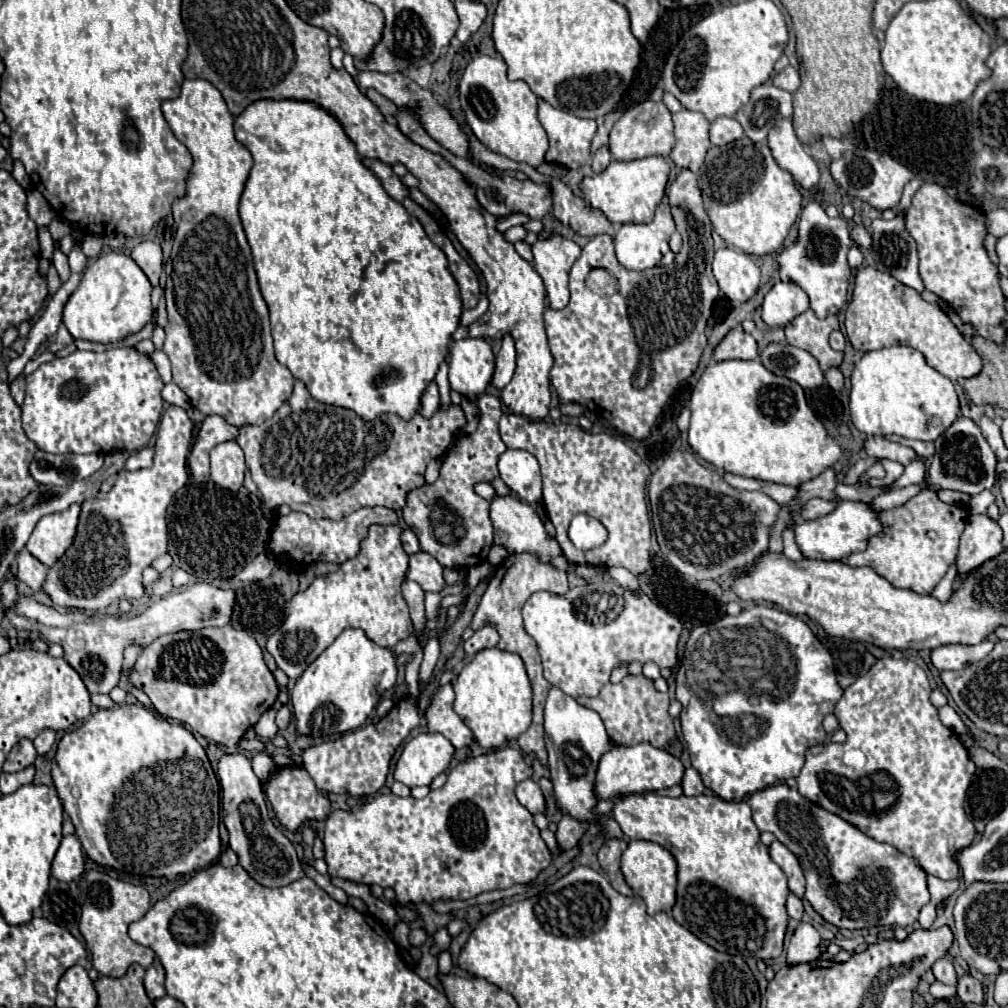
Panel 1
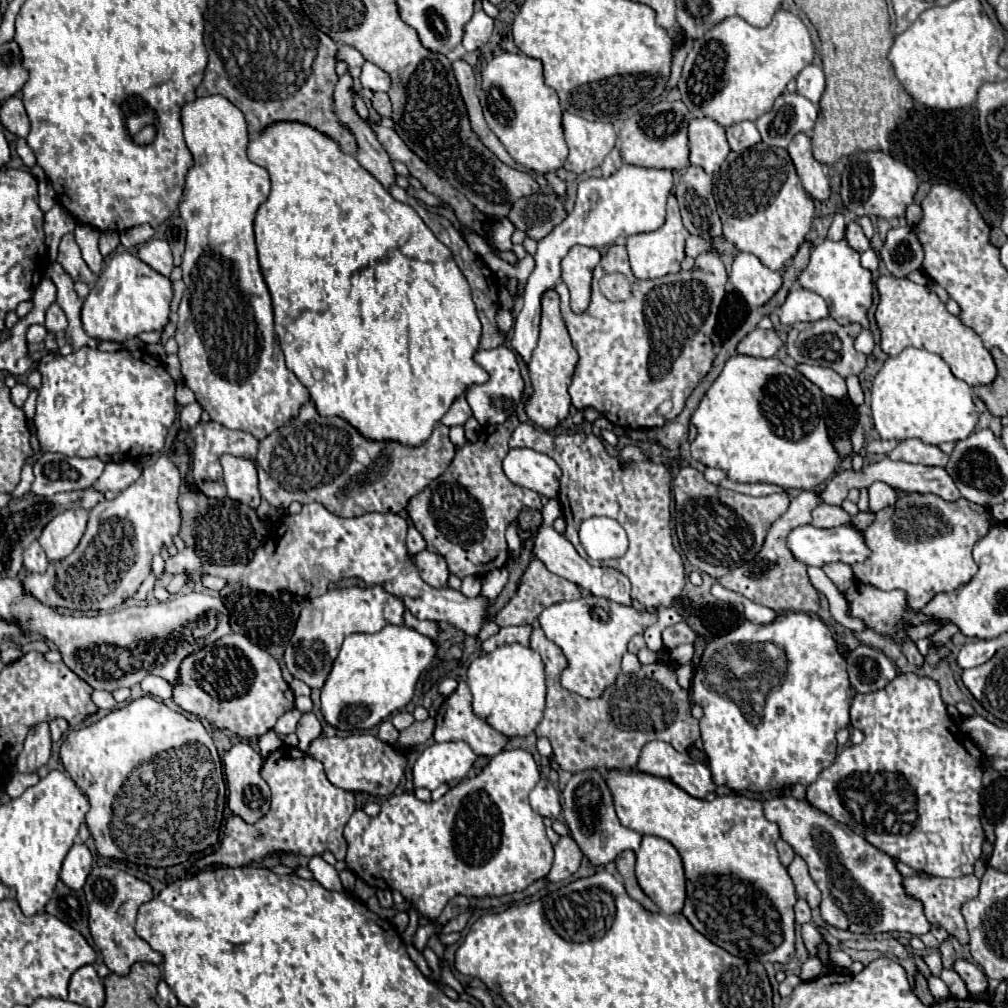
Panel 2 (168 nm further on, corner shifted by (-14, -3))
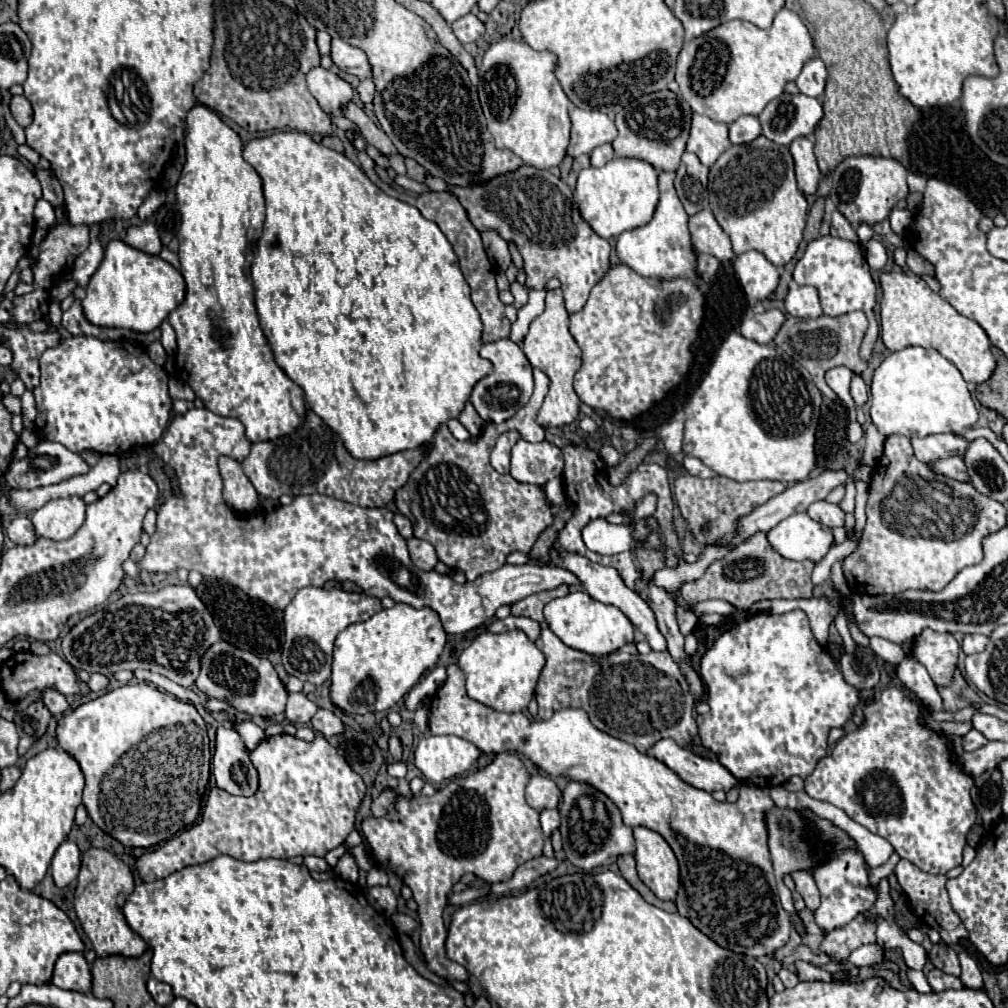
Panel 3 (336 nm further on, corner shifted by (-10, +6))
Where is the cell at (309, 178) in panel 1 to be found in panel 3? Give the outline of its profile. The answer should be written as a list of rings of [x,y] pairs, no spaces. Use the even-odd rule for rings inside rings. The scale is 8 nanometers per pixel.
[[[282,131],[262,139],[252,139],[244,147],[244,159],[260,175],[266,199],[266,221],[262,237],[258,239],[258,247],[254,251],[252,281],[258,321],[262,325],[268,347],[274,355],[274,361],[298,387],[302,387],[308,407],[322,421],[326,421],[326,425],[330,425],[334,433],[338,433],[338,437],[346,445],[346,451],[354,459],[374,461],[378,457],[386,457],[406,449],[416,449],[430,443],[440,425],[448,423],[448,419],[458,419],[458,413],[462,413],[464,403],[468,401],[474,385],[494,371],[490,361],[478,355],[482,347],[480,339],[482,321],[480,313],[470,301],[470,287],[458,267],[458,257],[452,245],[448,243],[440,227],[434,221],[424,219],[414,205],[408,205],[404,201],[386,195],[346,155],[316,143],[310,135]]]

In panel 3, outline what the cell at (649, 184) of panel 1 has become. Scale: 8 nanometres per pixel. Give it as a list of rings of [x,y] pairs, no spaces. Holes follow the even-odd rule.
[[[614,157],[604,167],[582,169],[576,183],[576,203],[588,225],[604,239],[646,225],[658,203],[658,171],[640,159]]]

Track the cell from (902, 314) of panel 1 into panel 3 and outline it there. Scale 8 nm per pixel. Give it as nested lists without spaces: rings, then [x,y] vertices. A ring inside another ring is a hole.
[[[888,271],[880,275],[880,285],[880,335],[890,351],[900,351],[910,345],[920,345],[924,349],[932,347],[952,361],[968,383],[980,385],[992,377],[996,361],[990,351],[990,339],[976,321],[960,315],[918,275]]]

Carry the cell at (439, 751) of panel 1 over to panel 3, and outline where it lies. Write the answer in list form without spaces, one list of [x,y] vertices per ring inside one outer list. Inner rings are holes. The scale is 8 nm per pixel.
[[[428,735],[418,743],[414,755],[416,767],[424,773],[424,779],[442,783],[470,771],[480,751],[470,741],[454,735]]]

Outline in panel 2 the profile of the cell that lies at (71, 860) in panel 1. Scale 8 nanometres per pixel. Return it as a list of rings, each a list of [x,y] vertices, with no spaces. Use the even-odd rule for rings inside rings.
[[[76,842],[64,858],[64,864],[60,870],[60,880],[72,890],[80,890],[84,886],[90,870],[92,870],[92,854],[86,844]]]

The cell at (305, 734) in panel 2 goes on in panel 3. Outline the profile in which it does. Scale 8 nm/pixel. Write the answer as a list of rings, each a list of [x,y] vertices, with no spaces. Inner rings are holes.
[[[318,709],[318,713],[312,717],[312,729],[316,733],[322,733],[328,739],[342,735],[346,731],[344,723],[332,711],[326,711],[326,709]]]

